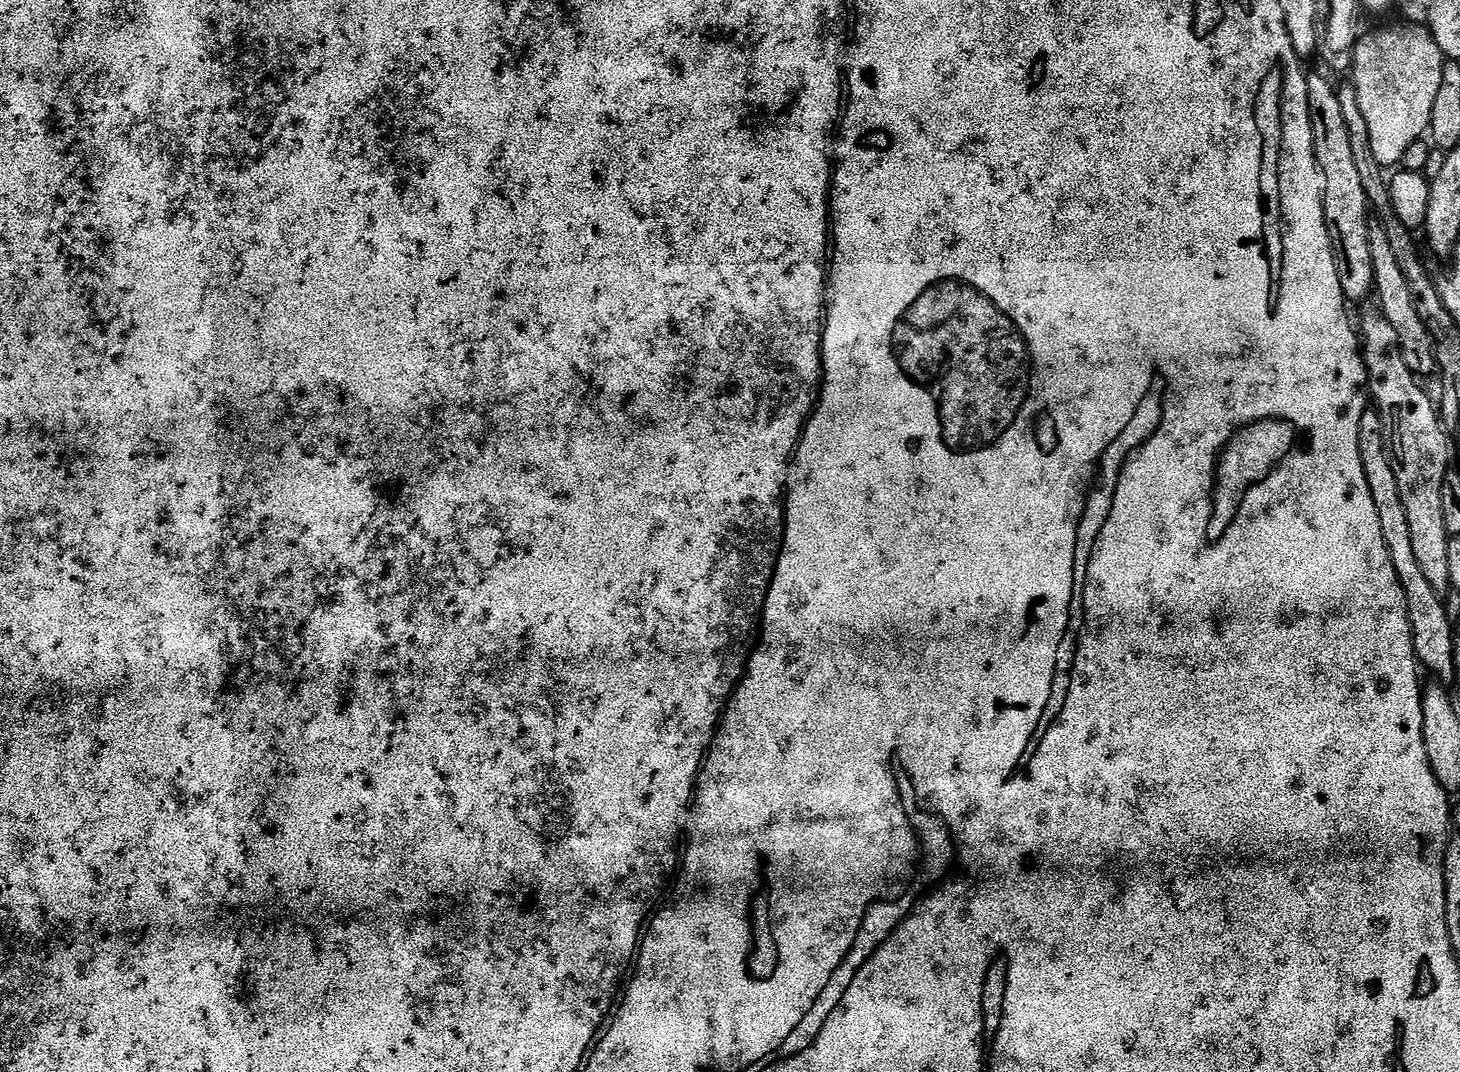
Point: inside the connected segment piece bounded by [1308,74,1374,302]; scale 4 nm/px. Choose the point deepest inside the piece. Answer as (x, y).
(1346, 207)

